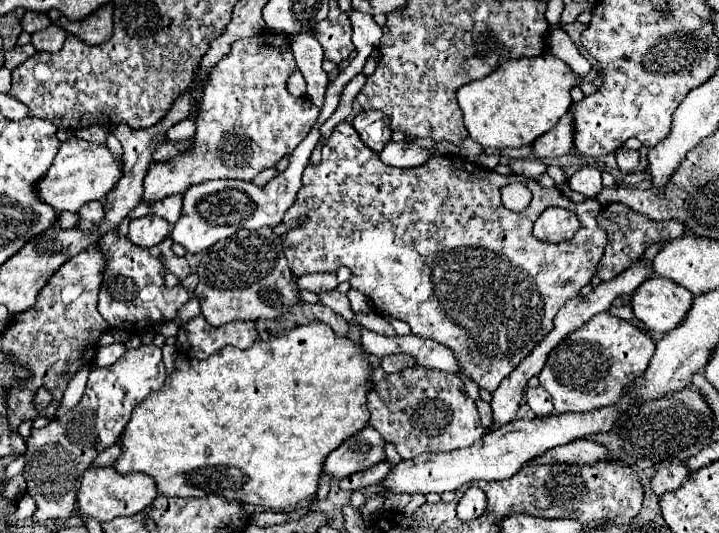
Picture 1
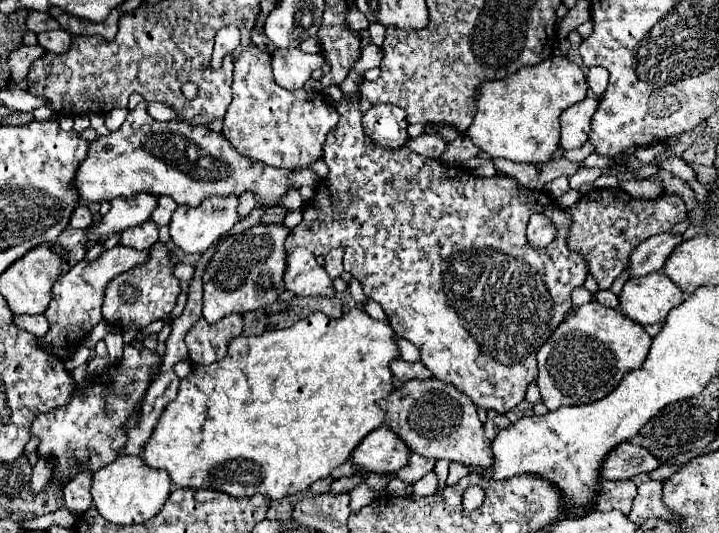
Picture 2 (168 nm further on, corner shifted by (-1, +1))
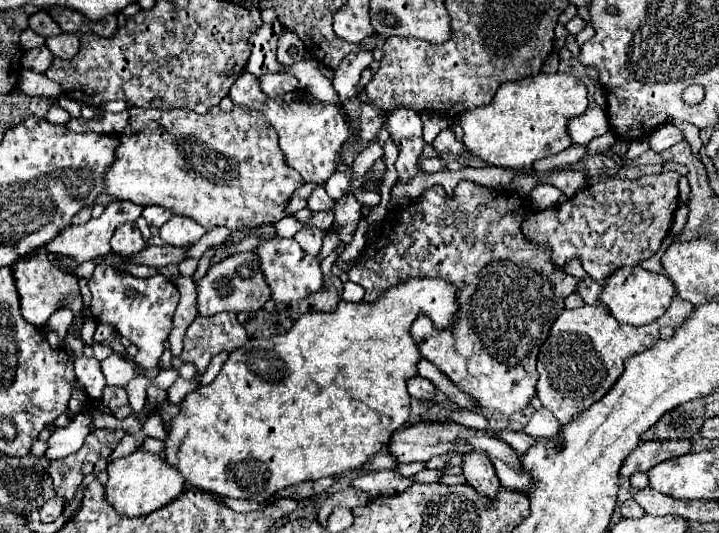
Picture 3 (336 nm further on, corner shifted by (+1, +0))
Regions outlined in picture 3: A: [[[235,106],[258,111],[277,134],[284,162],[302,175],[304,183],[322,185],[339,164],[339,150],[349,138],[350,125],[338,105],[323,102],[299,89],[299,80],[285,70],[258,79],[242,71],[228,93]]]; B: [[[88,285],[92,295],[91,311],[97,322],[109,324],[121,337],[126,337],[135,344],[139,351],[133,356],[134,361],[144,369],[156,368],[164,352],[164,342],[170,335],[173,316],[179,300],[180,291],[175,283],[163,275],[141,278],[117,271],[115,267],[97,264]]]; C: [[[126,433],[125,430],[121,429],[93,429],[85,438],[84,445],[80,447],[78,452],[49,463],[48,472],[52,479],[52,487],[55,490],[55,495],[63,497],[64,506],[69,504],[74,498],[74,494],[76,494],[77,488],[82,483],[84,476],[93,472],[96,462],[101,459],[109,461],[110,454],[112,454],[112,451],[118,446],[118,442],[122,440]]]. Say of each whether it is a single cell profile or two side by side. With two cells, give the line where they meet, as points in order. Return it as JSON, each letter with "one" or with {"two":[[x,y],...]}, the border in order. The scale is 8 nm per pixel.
{"A":{"two":[[259,79],[261,89],[270,96],[299,90]]},"B":"one","C":"one"}

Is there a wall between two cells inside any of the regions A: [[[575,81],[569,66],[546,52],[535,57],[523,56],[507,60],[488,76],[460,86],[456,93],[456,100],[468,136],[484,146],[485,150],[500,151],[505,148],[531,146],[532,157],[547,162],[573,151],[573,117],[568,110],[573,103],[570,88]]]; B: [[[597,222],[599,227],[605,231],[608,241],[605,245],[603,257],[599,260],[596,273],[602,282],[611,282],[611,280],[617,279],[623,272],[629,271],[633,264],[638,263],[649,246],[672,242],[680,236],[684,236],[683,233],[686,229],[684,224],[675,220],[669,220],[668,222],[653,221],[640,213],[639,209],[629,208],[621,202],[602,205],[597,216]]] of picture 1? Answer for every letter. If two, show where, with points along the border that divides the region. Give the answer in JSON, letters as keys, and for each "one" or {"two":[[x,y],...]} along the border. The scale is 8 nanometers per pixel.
{"A":{"two":[[567,110],[553,127],[542,133],[530,145]]},"B":"one"}

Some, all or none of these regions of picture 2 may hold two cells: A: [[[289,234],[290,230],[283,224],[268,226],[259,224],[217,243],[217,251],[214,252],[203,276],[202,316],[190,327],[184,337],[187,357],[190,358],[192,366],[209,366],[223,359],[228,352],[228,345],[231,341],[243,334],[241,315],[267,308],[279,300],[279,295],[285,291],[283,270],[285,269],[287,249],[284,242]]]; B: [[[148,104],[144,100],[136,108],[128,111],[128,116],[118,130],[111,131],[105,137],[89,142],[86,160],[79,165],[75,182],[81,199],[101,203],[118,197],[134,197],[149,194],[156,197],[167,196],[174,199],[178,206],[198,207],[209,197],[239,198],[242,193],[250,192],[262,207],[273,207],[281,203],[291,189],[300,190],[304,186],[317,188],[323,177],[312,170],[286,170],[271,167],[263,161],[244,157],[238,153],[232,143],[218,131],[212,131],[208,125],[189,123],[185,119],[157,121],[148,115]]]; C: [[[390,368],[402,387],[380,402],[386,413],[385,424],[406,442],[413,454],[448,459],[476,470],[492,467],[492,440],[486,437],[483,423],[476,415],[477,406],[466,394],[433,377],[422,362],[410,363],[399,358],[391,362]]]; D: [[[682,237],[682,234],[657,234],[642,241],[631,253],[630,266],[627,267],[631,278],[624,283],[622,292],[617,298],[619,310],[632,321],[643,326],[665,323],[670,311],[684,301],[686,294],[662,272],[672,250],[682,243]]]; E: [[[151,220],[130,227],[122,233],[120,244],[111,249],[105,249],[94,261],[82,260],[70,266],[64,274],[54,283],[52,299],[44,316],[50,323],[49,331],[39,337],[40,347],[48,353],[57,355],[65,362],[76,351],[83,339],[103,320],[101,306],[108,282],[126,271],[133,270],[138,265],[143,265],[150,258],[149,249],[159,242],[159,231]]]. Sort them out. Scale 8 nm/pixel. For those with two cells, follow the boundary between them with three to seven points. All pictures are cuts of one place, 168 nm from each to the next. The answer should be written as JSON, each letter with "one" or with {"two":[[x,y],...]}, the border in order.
{"A":{"two":[[202,315],[211,323],[233,312],[237,312],[240,315]]},"B":"one","C":{"two":[[433,377],[426,379],[412,378],[402,384]]},"D":{"two":[[661,271],[646,274],[631,277]]},"E":{"two":[[119,244],[130,246],[137,250],[148,250]]}}

